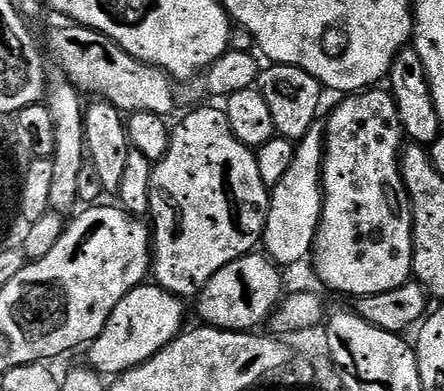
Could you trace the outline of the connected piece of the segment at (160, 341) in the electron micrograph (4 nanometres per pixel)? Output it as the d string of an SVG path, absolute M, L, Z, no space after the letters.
M155 283L138 286L126 295L126 299L122 299L122 303L118 303L118 307L114 307L102 335L98 335L87 350L87 364L101 375L119 375L146 363L146 359L180 336L184 305L181 298L173 297Z

